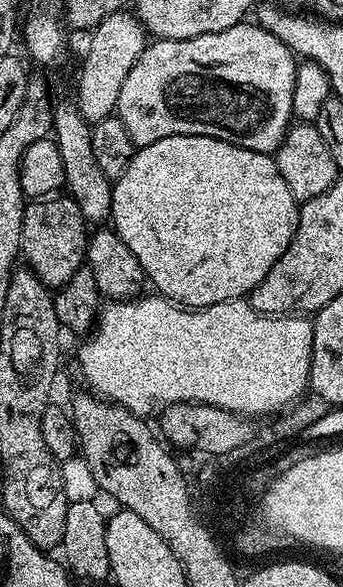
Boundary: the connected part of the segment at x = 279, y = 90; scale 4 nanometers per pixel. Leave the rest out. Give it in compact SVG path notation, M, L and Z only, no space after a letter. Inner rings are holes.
M241 21L230 29L189 39L156 39L145 46L138 61L134 61L134 69L130 69L126 81L122 81L122 93L118 93L115 110L137 148L154 145L154 141L162 141L162 137L201 135L263 155L279 149L294 119L292 106L298 59L274 33L248 22Z

